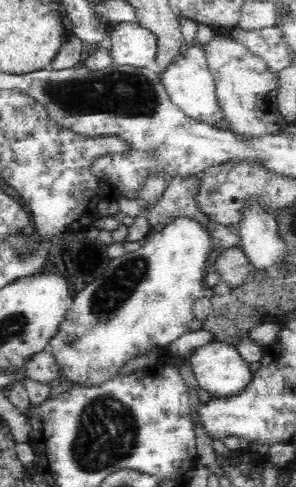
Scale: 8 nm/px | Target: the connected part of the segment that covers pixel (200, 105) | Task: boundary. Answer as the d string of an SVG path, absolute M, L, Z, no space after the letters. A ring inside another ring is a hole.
M186 46L177 61L161 73L171 101L189 117L214 124L223 119L223 110L217 100L215 78L209 69L204 51L197 46Z

